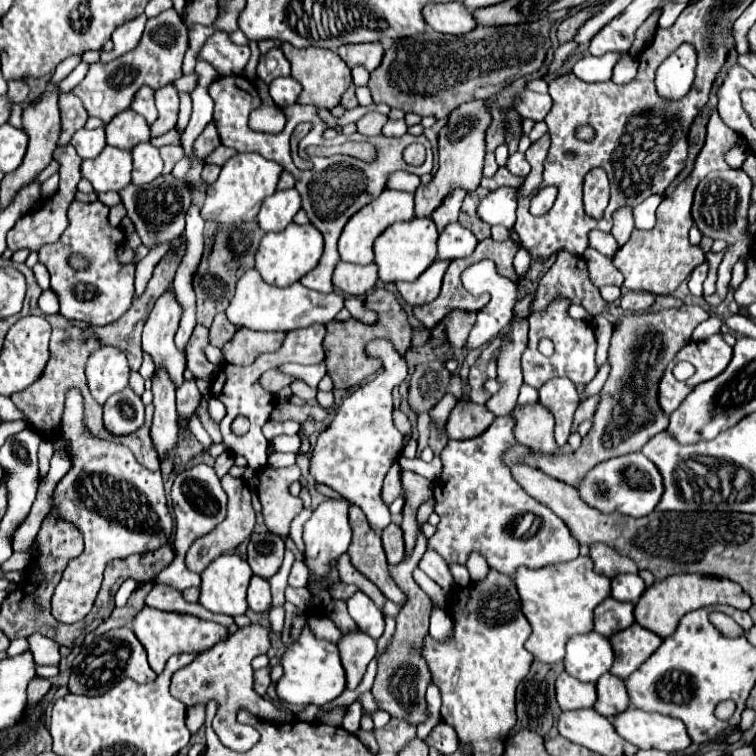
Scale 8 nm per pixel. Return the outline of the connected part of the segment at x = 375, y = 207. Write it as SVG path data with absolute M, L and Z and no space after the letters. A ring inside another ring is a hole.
M390 190L382 192L378 200L370 202L370 206L358 210L346 224L340 240L338 240L338 252L344 262L352 264L372 264L374 262L374 240L394 222L404 222L414 218L414 194L410 192L400 192L400 190Z

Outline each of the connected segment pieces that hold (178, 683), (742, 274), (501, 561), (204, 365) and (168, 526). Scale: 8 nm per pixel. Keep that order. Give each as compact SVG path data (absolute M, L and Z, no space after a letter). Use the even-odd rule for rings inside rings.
M252 624L248 628L240 628L236 634L230 634L228 640L222 640L222 646L216 644L214 648L202 652L196 656L194 664L188 664L180 672L172 676L170 692L174 698L184 702L188 708L198 706L198 702L204 706L206 702L214 700L218 704L218 712L214 718L214 730L218 738L230 746L230 728L236 722L236 712L248 710L250 714L270 722L270 724L282 724L288 722L288 716L284 710L276 708L270 700L264 700L254 690L254 668L252 660L260 654L266 654L270 650L270 632L262 628L260 624Z
M736 262L734 264L734 270L732 270L732 280L730 280L730 288L732 290L736 290L740 284L742 284L742 280L746 278L746 266L742 264L742 262Z
M510 414L494 418L494 444L488 446L488 450L492 450L488 454L484 454L484 448L474 446L476 438L448 440L446 448L442 450L440 458L442 458L444 470L442 470L442 476L438 478L438 490L434 490L436 492L434 512L440 516L440 524L436 526L436 532L428 538L428 550L438 552L448 564L462 564L462 566L468 562L472 552L478 552L486 558L490 568L494 568L494 570L498 570L500 574L506 574L506 576L512 576L518 566L542 568L546 564L574 560L578 556L578 542L574 540L574 536L570 534L566 524L552 510L548 510L540 502L532 500L520 488L520 484L512 478L510 468L502 460L498 460L498 454L504 452L498 446L498 442L510 442L510 438L506 438L506 434L500 436L500 424L510 424ZM528 512L532 512L536 516L536 520L532 522L532 526L526 534L516 534L518 522Z
M196 326L194 334L186 346L186 368L194 374L194 378L204 378L204 380L212 380L218 372L218 366L214 366L208 358L206 358L206 346L210 344L208 338L208 328L204 326Z
M75 388L66 393L62 426L64 426L62 434L66 438L66 446L72 454L72 468L58 482L56 496L54 496L54 508L60 510L62 518L66 518L78 526L78 530L82 532L84 542L86 542L86 574L68 576L64 582L68 582L70 588L62 588L58 592L58 620L64 624L74 624L90 612L94 598L102 584L102 572L104 572L106 562L110 562L114 558L128 558L132 554L146 554L150 550L164 546L172 536L172 518L170 518L170 512L166 506L162 474L150 472L142 464L138 464L134 454L126 446L106 442L106 440L94 440L94 436L90 436L90 432L86 432L86 428L84 428L84 400L79 390Z

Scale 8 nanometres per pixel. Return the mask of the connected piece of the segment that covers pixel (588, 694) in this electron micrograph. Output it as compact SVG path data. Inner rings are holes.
M562 672L556 680L556 700L562 710L592 708L596 702L596 686L590 682L580 682Z

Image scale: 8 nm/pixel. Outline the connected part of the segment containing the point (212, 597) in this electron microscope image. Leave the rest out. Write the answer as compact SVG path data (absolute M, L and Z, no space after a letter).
M222 554L202 572L200 604L216 614L238 616L248 610L246 590L252 570L238 554Z

